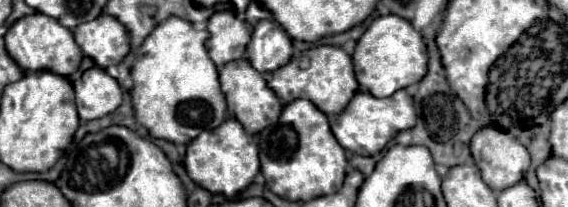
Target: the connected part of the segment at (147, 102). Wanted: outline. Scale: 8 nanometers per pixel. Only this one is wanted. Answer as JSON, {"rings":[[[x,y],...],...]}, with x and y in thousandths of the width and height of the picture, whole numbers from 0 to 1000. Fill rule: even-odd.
{"rings":[[[296,82],[282,111],[250,208],[239,256],[239,295],[232,314],[232,507],[239,546],[239,585],[254,604],[268,662],[292,671],[303,691],[335,691],[349,643],[363,623],[380,623],[398,575],[398,478],[387,430],[380,314],[370,295],[363,246],[363,188],[370,179],[366,150],[349,150],[338,130],[335,101],[317,82]]]}

